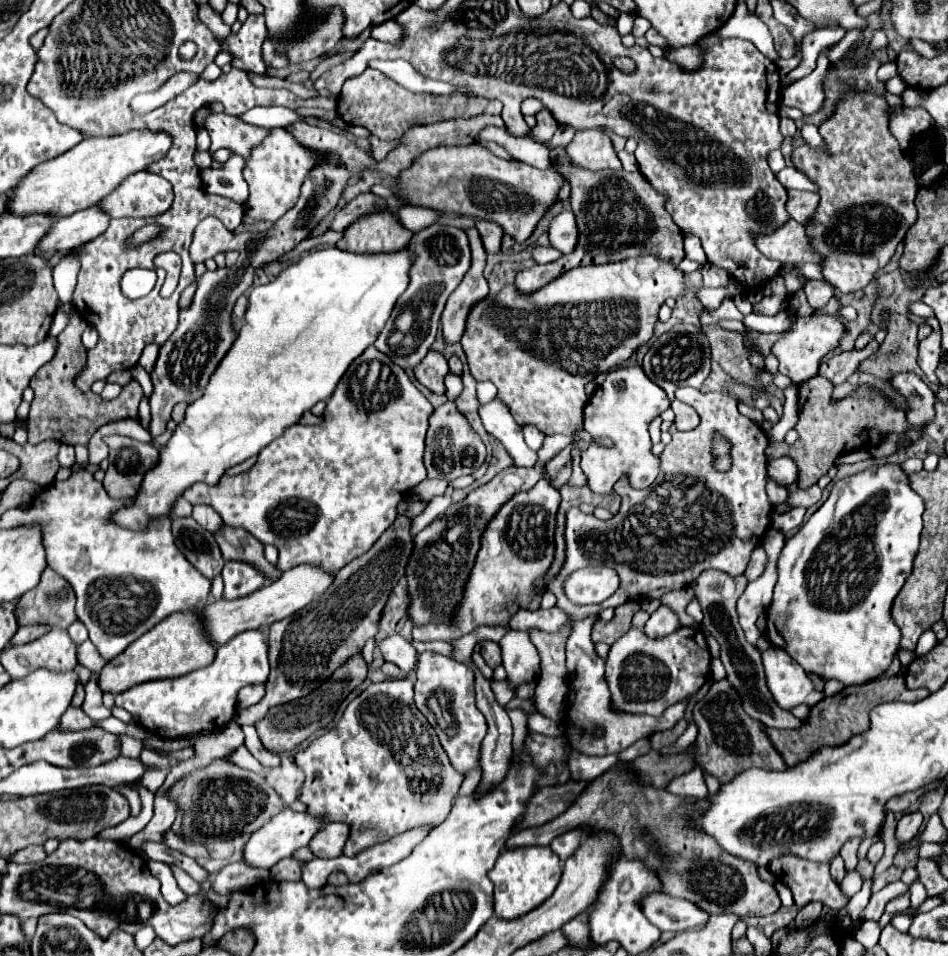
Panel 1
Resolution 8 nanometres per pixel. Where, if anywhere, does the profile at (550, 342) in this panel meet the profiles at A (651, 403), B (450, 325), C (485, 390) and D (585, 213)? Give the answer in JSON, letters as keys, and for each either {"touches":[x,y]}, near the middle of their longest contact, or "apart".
{"A":{"touches":[582,412]},"B":{"touches":[467,315]},"C":{"touches":[492,383]},"D":{"touches":[591,265]}}

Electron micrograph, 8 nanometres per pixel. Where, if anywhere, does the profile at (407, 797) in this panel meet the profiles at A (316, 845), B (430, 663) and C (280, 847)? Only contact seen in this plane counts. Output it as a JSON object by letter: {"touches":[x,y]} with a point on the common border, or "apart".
{"A":{"touches":[348,832]},"B":{"touches":[433,730]},"C":{"touches":[315,816]}}

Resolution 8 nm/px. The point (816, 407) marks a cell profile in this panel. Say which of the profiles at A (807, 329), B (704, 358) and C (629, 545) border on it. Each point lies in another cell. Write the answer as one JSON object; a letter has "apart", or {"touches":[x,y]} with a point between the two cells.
{"A":{"touches":[807,379]},"B":"apart","C":{"touches":[764,452]}}

